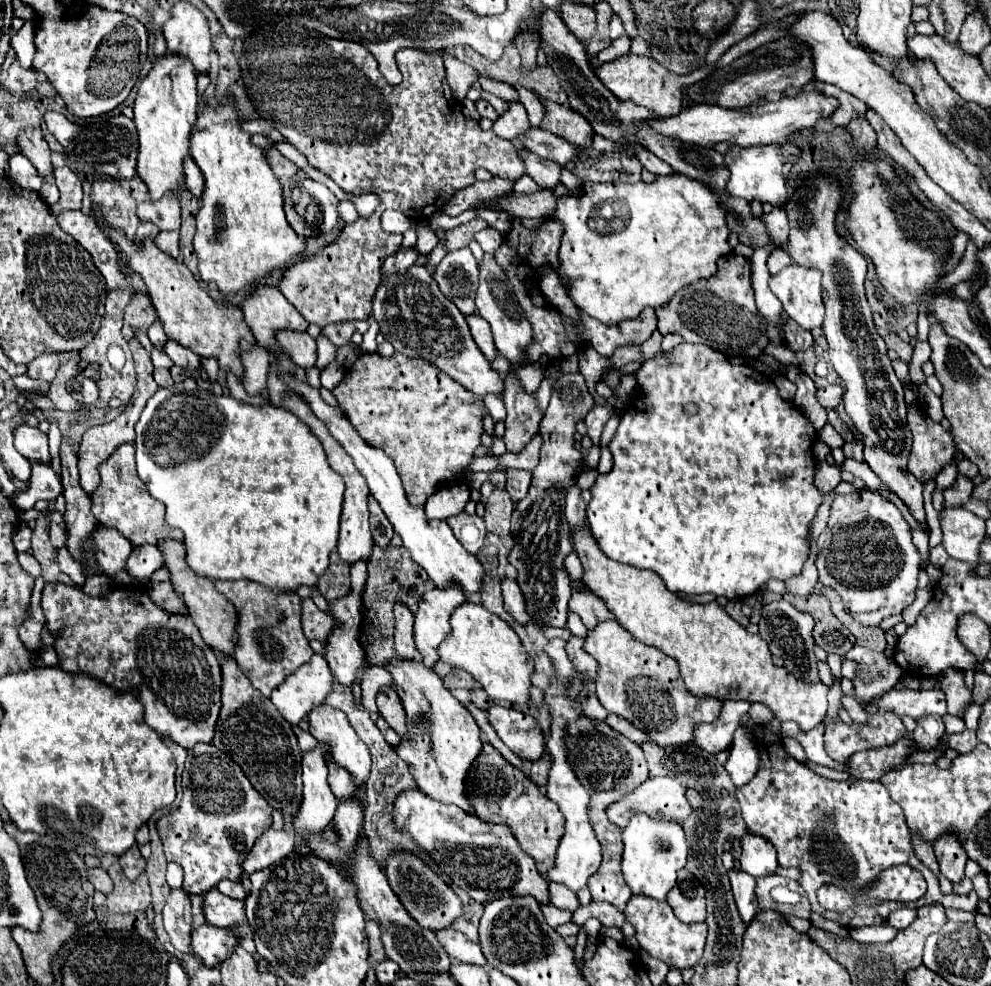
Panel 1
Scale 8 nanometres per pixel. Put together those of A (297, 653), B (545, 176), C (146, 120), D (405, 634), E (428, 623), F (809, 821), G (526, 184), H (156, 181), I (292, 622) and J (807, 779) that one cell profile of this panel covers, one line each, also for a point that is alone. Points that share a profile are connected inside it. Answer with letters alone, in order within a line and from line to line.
A I
B
C H
D
E
F J
G

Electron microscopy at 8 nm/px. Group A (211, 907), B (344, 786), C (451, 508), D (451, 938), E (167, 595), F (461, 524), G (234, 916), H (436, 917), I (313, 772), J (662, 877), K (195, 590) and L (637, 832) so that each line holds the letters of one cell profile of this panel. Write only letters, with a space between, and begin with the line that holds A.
A G
B
C
D
E
F
H
I
J L
K

